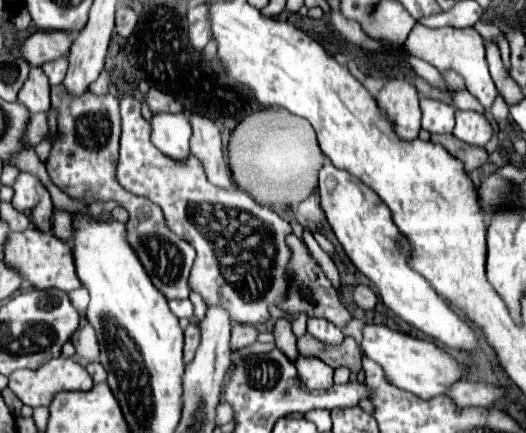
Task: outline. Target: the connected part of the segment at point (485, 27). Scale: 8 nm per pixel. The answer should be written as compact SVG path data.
M478 21L474 28L485 40L494 41L501 52L501 58L506 68L510 68L510 47L506 37L491 23Z

